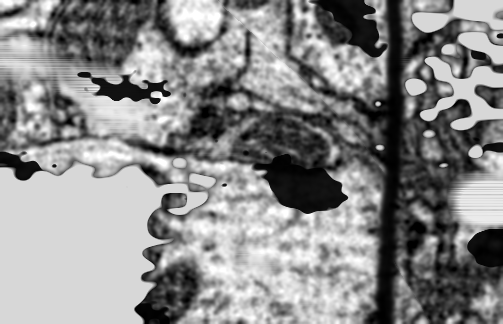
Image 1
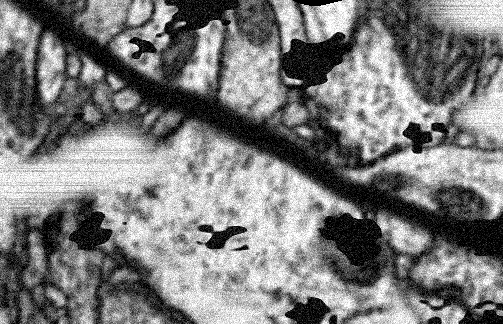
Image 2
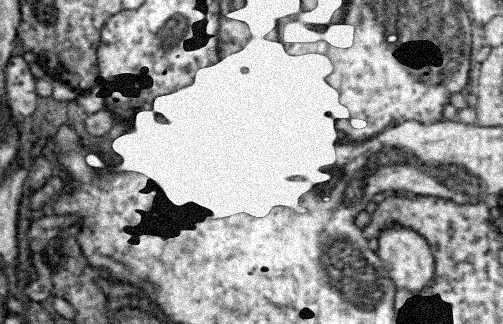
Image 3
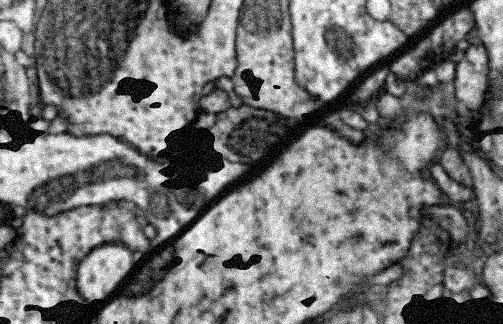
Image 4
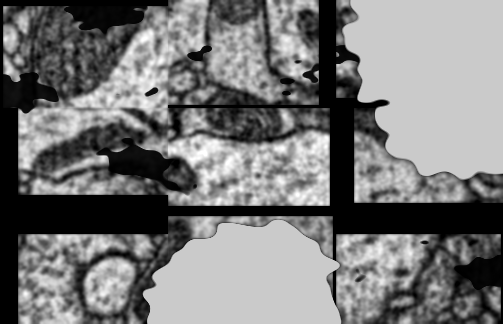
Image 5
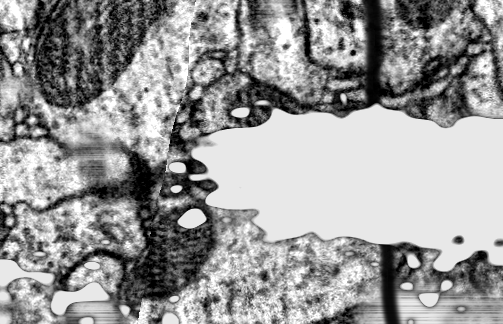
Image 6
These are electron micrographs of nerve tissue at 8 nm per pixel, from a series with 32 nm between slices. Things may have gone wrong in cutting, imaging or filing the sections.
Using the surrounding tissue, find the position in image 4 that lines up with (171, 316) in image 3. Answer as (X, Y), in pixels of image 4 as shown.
(323, 308)

